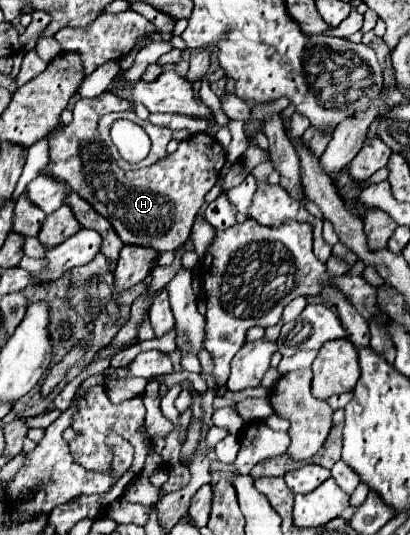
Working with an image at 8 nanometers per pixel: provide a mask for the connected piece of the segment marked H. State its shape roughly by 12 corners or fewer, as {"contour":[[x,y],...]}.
{"contour":[[103,92],[53,130],[49,166],[113,224],[159,252],[189,238],[225,152],[201,132],[125,172],[99,118]]}

